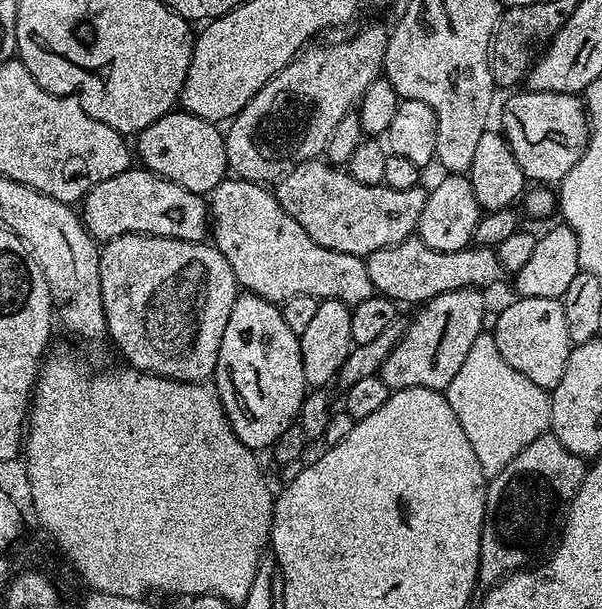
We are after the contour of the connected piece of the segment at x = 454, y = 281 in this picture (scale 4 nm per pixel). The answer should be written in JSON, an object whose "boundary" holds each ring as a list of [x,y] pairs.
{"boundary":[[[416,235],[407,237],[397,245],[374,251],[366,259],[366,264],[373,290],[379,296],[388,297],[397,303],[423,303],[446,291],[459,289],[483,290],[484,285],[492,285],[502,277],[500,264],[491,248],[469,247],[462,251],[443,253],[426,247],[426,243],[422,243]]]}

